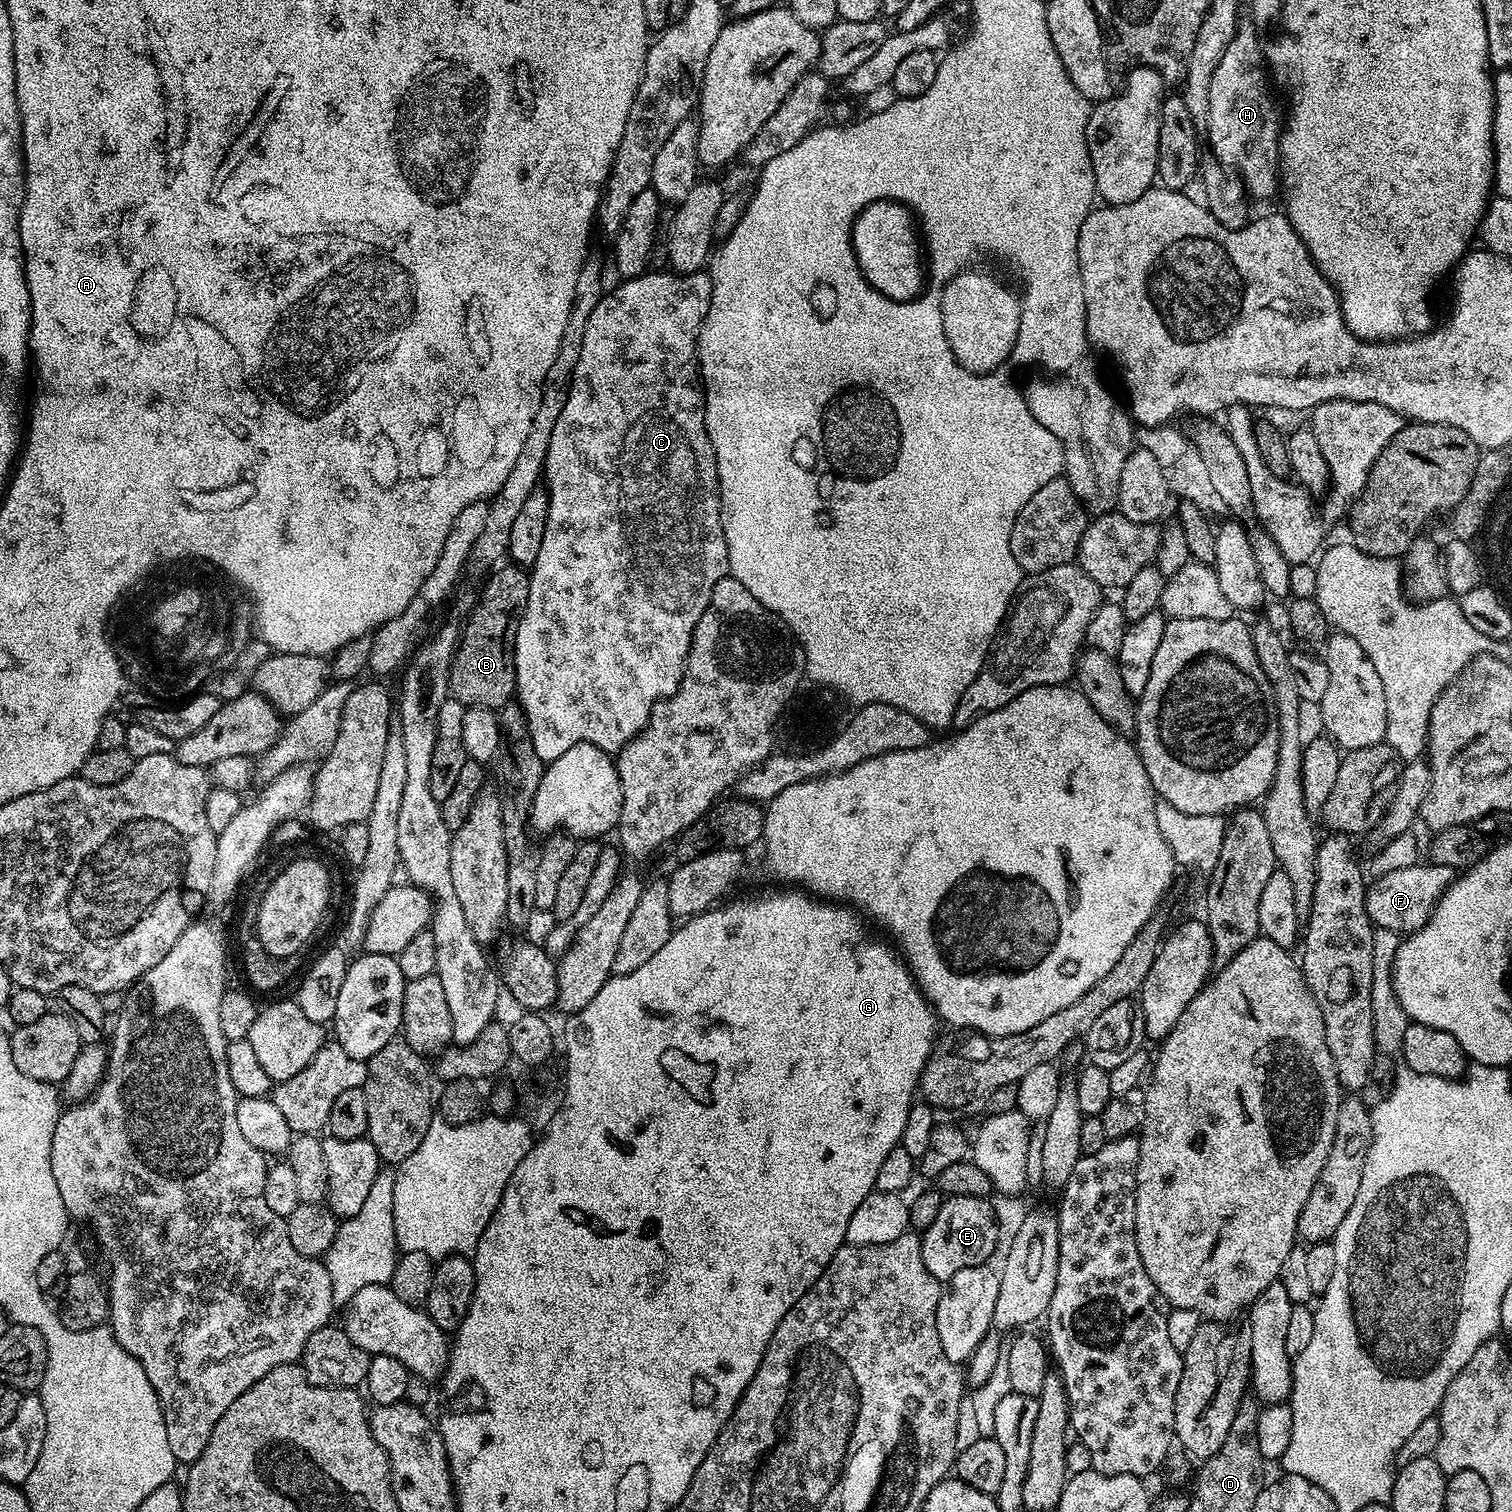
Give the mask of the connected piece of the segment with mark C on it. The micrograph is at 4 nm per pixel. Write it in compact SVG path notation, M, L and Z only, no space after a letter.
M649 270L643 276L636 276L632 280L621 279L620 285L613 292L605 291L601 300L590 314L590 320L586 322L585 334L582 335L581 354L578 355L577 365L574 366L571 384L568 388L566 404L562 409L562 414L555 423L554 432L550 437L549 452L546 454L543 472L543 483L546 485L548 493L548 517L546 518L546 534L542 537L542 546L538 553L538 562L534 562L530 569L529 598L525 608L517 623L516 642L513 646L513 666L516 667L516 689L515 699L525 714L525 720L529 726L530 738L533 739L534 749L538 752L538 757L545 762L551 762L562 758L570 746L579 744L593 744L602 751L609 754L619 753L625 748L633 738L648 725L648 716L652 712L652 707L662 698L672 696L678 690L678 686L684 677L684 665L688 662L688 651L692 645L692 631L698 626L702 614L708 611L712 591L718 581L729 575L728 571L728 551L726 550L726 538L724 536L706 536L706 518L712 512L720 512L720 479L718 478L718 466L716 465L716 455L714 454L715 444L710 442L710 434L706 430L706 418L704 417L704 390L702 387L702 377L700 374L700 356L696 353L696 347L700 344L700 327L710 310L712 301L712 277L707 271L678 273L671 270L665 272L655 272Z

